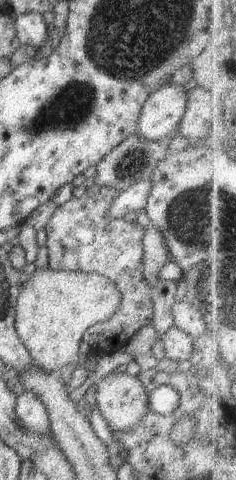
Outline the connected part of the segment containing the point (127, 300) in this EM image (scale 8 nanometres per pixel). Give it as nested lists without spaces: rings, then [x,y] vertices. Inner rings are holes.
[[[105,187],[95,195],[88,194],[81,198],[70,198],[63,205],[56,206],[49,224],[44,228],[47,235],[46,246],[49,268],[73,272],[97,272],[97,274],[111,280],[115,284],[115,288],[119,290],[121,304],[119,304],[117,312],[109,320],[94,324],[82,336],[82,340],[89,344],[92,351],[96,348],[103,350],[103,352],[120,350],[121,346],[125,346],[141,328],[152,326],[153,322],[152,298],[150,297],[153,292],[151,286],[147,284],[147,280],[143,278],[143,237],[145,228],[139,225],[137,221],[109,218],[111,216],[109,208],[111,208],[112,200],[115,200],[117,195],[117,191]]]

